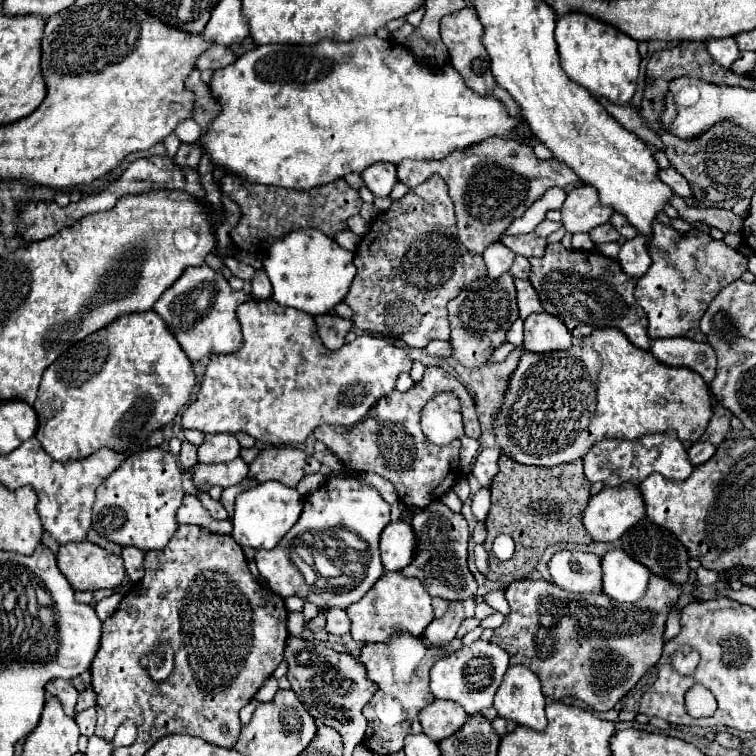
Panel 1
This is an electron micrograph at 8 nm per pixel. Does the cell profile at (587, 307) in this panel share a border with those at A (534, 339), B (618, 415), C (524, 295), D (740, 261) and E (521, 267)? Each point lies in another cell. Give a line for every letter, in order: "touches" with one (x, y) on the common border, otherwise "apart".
A: touches (561, 322)
B: touches (619, 330)
C: touches (537, 295)
D: touches (642, 309)
E: touches (530, 268)

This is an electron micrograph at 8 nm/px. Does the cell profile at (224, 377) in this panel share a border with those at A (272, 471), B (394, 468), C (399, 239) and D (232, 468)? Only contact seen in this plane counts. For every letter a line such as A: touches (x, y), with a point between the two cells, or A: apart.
A: touches (284, 445)
B: touches (357, 421)
C: touches (382, 336)
D: apart

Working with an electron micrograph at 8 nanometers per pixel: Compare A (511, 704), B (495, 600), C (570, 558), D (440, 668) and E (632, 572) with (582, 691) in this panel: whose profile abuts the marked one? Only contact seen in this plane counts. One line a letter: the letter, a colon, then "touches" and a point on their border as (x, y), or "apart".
A: touches (535, 674)
B: touches (507, 602)
C: touches (572, 592)
D: touches (503, 650)
E: touches (629, 602)

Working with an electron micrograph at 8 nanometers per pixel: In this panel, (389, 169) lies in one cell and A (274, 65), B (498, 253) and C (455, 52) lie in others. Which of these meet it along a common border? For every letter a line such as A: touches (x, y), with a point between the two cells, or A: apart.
A: touches (379, 161)
B: apart
C: apart

